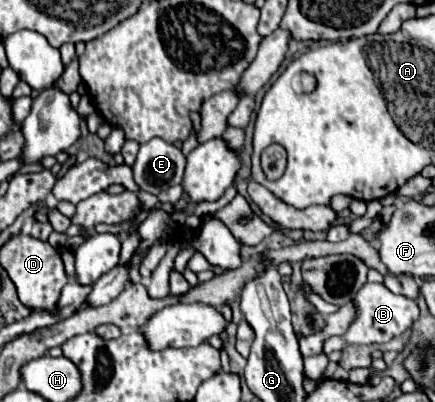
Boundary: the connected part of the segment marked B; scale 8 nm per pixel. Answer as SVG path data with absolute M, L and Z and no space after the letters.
M365 284L353 298L357 318L353 320L351 328L337 340L329 340L325 344L325 354L331 354L333 350L341 350L349 344L385 344L391 338L403 334L405 330L411 328L411 324L419 318L419 308L415 300L409 300L405 296L393 294L389 288L383 284Z

